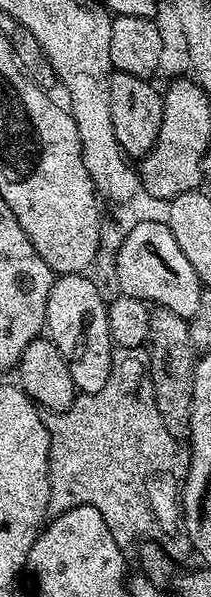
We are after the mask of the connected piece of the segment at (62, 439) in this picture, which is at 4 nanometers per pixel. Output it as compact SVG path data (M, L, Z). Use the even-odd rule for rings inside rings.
M113 368L102 391L80 393L65 413L48 413L44 417L50 435L48 511L52 517L57 517L79 505L89 505L102 511L110 535L114 535L120 546L129 547L145 537L169 558L177 559L193 552L182 516L182 490L188 478L190 449L181 438L170 435L166 423L162 423L153 394L149 386L148 389L144 386L145 374L141 370L140 373L136 369Z

